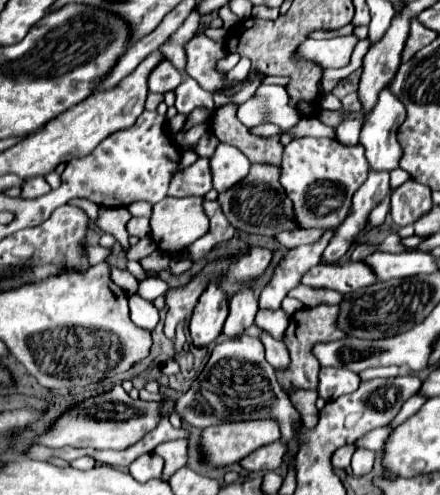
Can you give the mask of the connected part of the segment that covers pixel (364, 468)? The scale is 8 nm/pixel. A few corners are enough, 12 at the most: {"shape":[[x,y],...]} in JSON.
{"shape":[[355,449],[353,475],[367,475],[375,465],[375,451]]}

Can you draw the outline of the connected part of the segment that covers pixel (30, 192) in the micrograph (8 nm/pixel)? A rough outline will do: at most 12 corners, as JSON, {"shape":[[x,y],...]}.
{"shape":[[35,177],[23,185],[21,197],[33,199],[41,197],[51,187],[45,177]]}

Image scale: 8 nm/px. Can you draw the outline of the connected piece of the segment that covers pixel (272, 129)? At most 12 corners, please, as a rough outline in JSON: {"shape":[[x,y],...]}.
{"shape":[[271,123],[259,125],[250,131],[261,137],[283,133]]}

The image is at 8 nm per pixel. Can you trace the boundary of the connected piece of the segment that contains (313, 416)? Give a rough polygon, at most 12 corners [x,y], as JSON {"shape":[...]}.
{"shape":[[295,389],[289,393],[307,427],[315,427],[319,411],[317,391]]}

